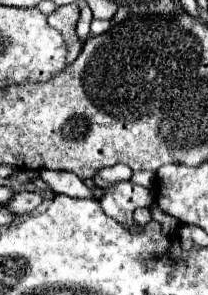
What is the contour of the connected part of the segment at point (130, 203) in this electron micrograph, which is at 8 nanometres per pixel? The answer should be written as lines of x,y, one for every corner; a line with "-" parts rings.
122,181
118,185
108,185
100,199
100,205
106,215
110,215
116,221
120,221
122,225
130,225
130,227
138,227
132,217
134,209
152,205
152,203
154,203
152,191
146,187
140,187
140,185
132,185
130,181

